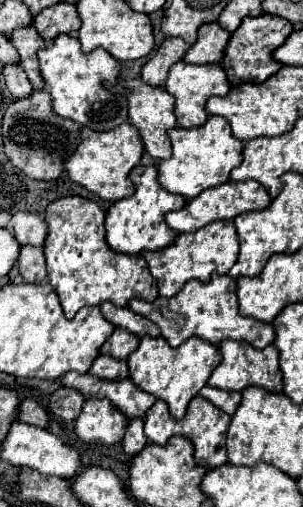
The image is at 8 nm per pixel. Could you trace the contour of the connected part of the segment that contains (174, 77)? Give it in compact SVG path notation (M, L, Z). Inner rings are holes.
M178 62L170 68L166 90L176 98L176 110L174 112L176 112L176 118L178 118L178 126L198 128L208 120L206 100L210 96L226 96L230 92L230 82L228 82L228 76L226 76L226 72L220 64L196 66L196 64Z

